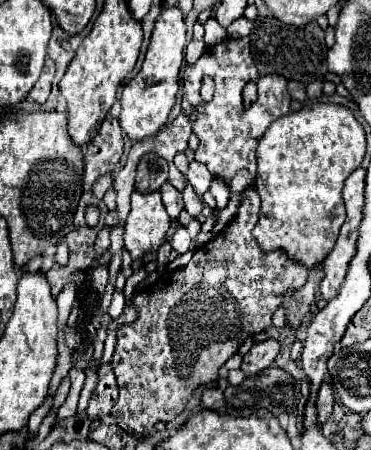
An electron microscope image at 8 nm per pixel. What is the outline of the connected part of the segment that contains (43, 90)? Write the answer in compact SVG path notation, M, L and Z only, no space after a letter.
M46 59L42 75L40 75L40 79L36 81L36 85L34 85L34 87L32 87L32 91L30 91L30 97L32 97L36 103L44 103L44 101L48 99L52 77L54 77L54 61Z

